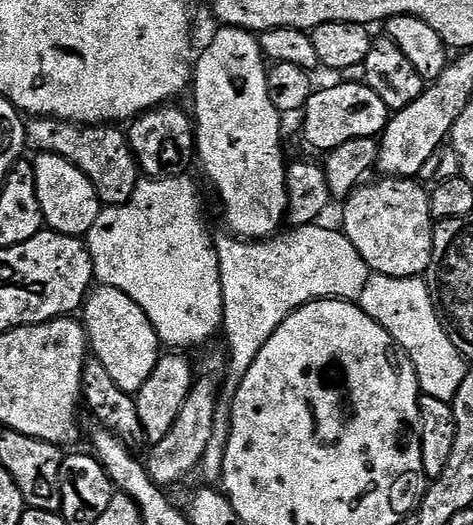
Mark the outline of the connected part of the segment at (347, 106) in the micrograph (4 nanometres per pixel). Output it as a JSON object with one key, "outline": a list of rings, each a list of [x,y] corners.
{"outline":[[[364,81],[341,82],[326,90],[314,89],[303,111],[305,117],[305,138],[320,152],[328,152],[347,144],[347,140],[377,138],[385,131],[391,112],[375,92]]]}

